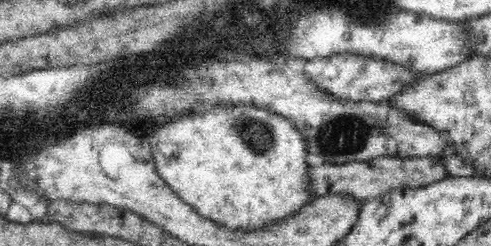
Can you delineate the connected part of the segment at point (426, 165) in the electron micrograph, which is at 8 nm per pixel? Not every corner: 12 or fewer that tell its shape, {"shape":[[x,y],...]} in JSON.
{"shape":[[383,156],[308,169],[314,198],[364,201],[448,177],[443,158]]}

